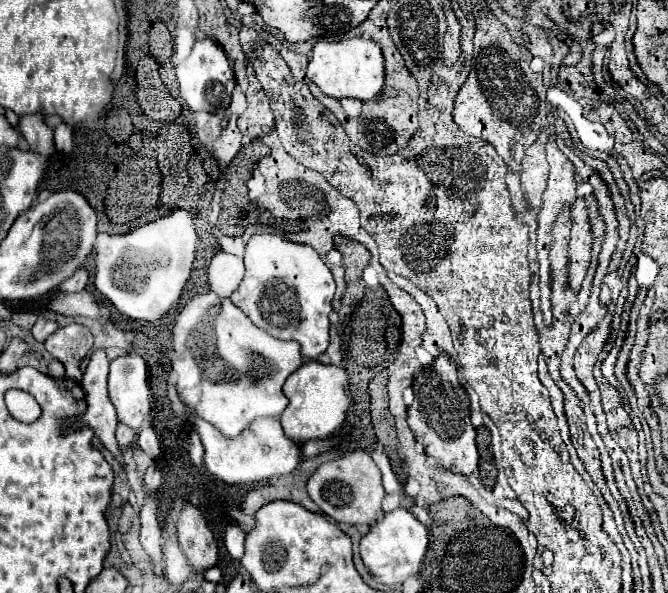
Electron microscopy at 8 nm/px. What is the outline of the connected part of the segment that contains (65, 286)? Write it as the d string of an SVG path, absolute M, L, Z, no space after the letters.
M78 268L74 272L74 276L70 276L70 280L64 280L60 284L60 290L64 290L64 292L80 292L80 290L86 288L86 284L88 284L88 272L84 268Z

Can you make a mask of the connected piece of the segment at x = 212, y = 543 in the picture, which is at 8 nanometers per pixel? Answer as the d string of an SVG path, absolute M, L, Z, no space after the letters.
M186 502L178 516L178 540L194 572L206 572L218 562L218 538L200 508Z

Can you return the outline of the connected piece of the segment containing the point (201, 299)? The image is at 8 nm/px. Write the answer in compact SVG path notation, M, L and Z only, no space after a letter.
M214 292L198 294L184 306L174 324L172 346L178 352L178 358L172 362L172 368L174 372L178 372L180 400L188 408L192 408L200 418L214 424L228 438L238 436L256 418L278 418L288 406L288 398L284 396L282 386L286 378L302 364L298 342L284 342L270 336L266 330L254 326L252 320L230 300L220 300L220 296L216 296Z

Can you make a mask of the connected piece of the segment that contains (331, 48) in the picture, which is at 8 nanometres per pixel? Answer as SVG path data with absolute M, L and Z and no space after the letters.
M366 38L318 42L314 46L314 52L308 64L308 76L324 94L336 100L356 98L366 102L376 98L384 86L384 56L380 46L374 40L366 40Z

